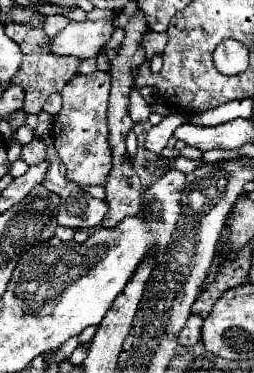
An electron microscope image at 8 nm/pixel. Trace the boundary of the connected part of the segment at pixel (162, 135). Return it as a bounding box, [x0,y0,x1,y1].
[145,113,187,155]

